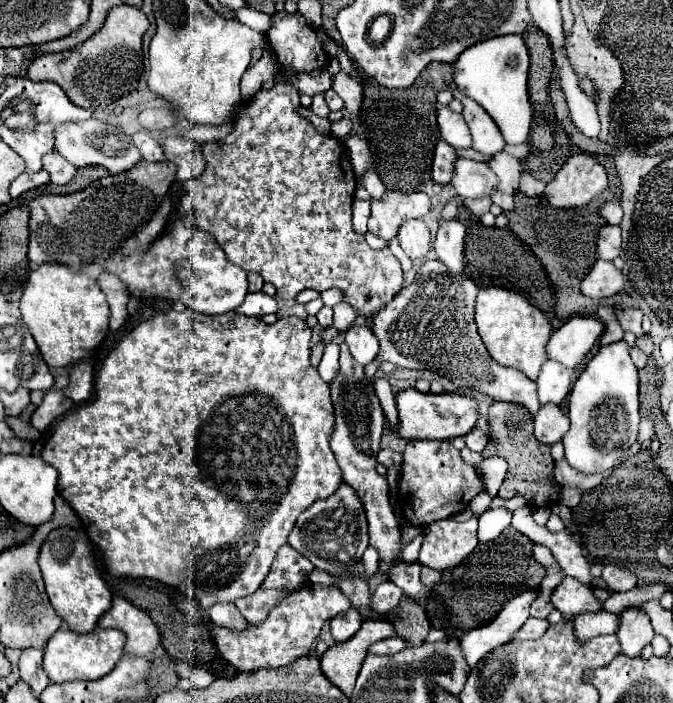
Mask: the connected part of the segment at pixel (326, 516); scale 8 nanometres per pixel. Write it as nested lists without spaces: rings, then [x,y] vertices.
[[[341,484],[335,496],[329,496],[327,500],[317,500],[311,508],[307,508],[297,518],[289,534],[289,546],[293,546],[303,556],[307,556],[307,560],[315,568],[321,568],[333,578],[337,578],[339,580],[337,588],[343,592],[343,596],[363,618],[377,616],[371,610],[371,594],[369,594],[367,580],[363,578],[363,574],[353,572],[353,566],[361,566],[361,556],[367,544],[369,544],[367,518],[363,506],[359,504],[359,498],[355,496],[355,490],[349,484]]]

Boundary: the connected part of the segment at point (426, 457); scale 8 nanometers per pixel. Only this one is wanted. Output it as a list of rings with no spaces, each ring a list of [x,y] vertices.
[[[411,440],[403,450],[403,464],[399,476],[399,500],[403,516],[413,526],[427,526],[431,522],[451,518],[463,512],[477,492],[485,490],[485,484],[477,470],[465,464],[459,450],[447,440]]]

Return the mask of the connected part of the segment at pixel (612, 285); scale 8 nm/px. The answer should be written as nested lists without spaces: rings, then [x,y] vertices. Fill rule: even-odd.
[[[597,260],[591,272],[581,280],[581,292],[589,298],[609,298],[623,290],[625,278],[611,262]]]

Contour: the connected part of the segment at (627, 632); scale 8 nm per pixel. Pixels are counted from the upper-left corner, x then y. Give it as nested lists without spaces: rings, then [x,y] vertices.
[[[627,608],[619,616],[621,616],[621,624],[617,630],[617,638],[619,638],[621,650],[627,656],[639,656],[641,648],[653,640],[651,620],[639,608]]]

